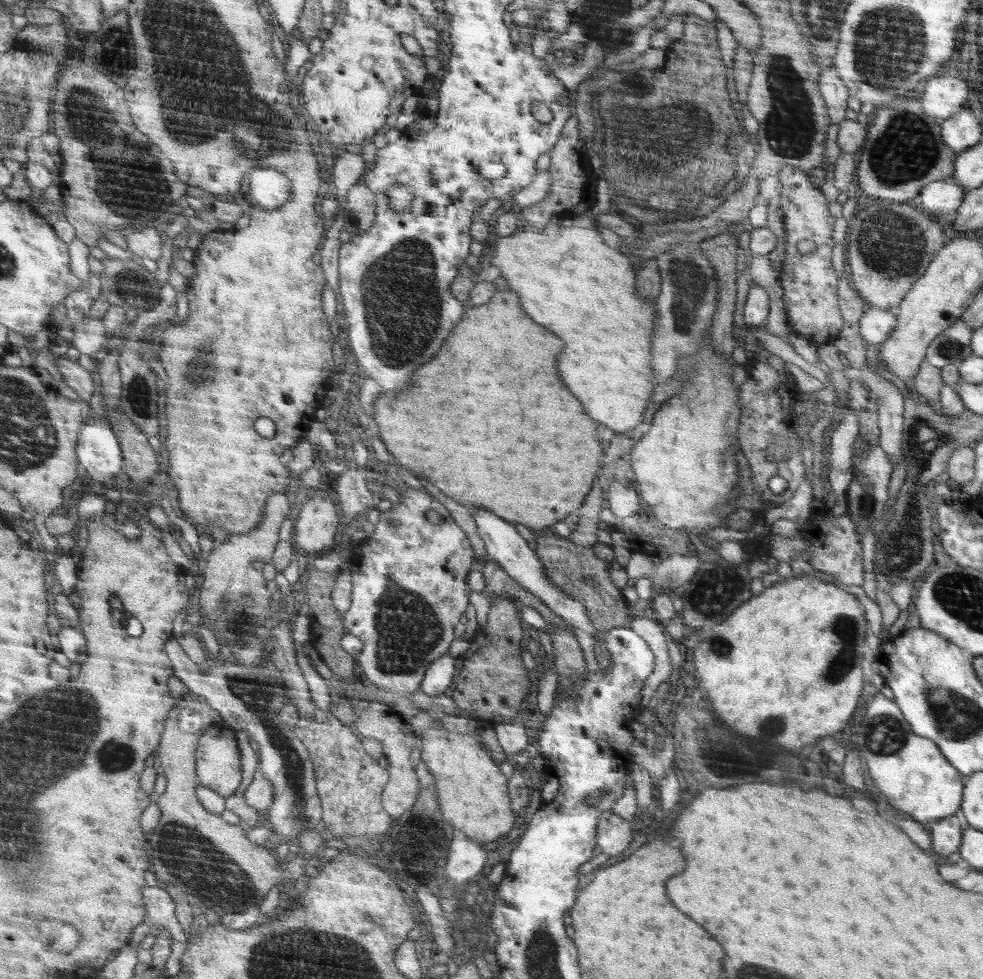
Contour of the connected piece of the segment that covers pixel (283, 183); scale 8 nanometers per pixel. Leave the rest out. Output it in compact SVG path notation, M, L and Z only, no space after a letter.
M257 165L249 180L251 195L262 208L280 208L291 198L292 181L276 169Z

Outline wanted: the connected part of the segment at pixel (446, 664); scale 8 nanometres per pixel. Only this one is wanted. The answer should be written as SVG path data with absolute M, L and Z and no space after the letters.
M441 656L431 663L423 676L420 690L429 696L440 695L449 692L454 685L454 678L458 673L458 659L448 656Z

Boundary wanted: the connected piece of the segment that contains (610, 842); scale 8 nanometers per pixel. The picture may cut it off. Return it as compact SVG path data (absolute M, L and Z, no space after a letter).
M611 811L603 812L599 816L599 845L604 854L616 856L624 852L629 847L631 828L628 822L617 815L612 815Z

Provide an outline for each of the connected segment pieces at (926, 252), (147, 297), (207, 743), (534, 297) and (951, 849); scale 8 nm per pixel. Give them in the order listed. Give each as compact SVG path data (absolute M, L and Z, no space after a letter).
M878 199L878 204L864 208L849 221L845 246L852 270L851 286L870 305L895 310L935 258L952 234L946 220L932 218L909 202Z
M109 258L103 262L106 270L100 275L102 295L114 306L134 309L141 315L162 300L164 284L143 264Z
M228 719L211 724L205 730L197 754L198 776L201 784L213 788L227 799L239 791L242 780L240 743L237 734L238 730L228 724Z
M550 222L543 229L525 227L510 236L500 237L490 264L500 268L500 276L507 280L510 290L520 292L520 298L524 296L524 308L528 308L532 320L540 320L544 328L552 328L556 336L568 340L568 352L560 356L560 372L564 372L568 388L588 404L588 412L614 432L630 431L643 422L643 414L654 392L650 342L656 310L652 302L636 298L634 282L637 278L630 270L632 266L626 255L622 256L620 250L608 245L598 228L560 228Z
M961 814L956 816L947 816L946 819L940 820L936 826L932 826L930 835L934 850L938 854L954 854L962 846L964 828L967 826L967 819Z

